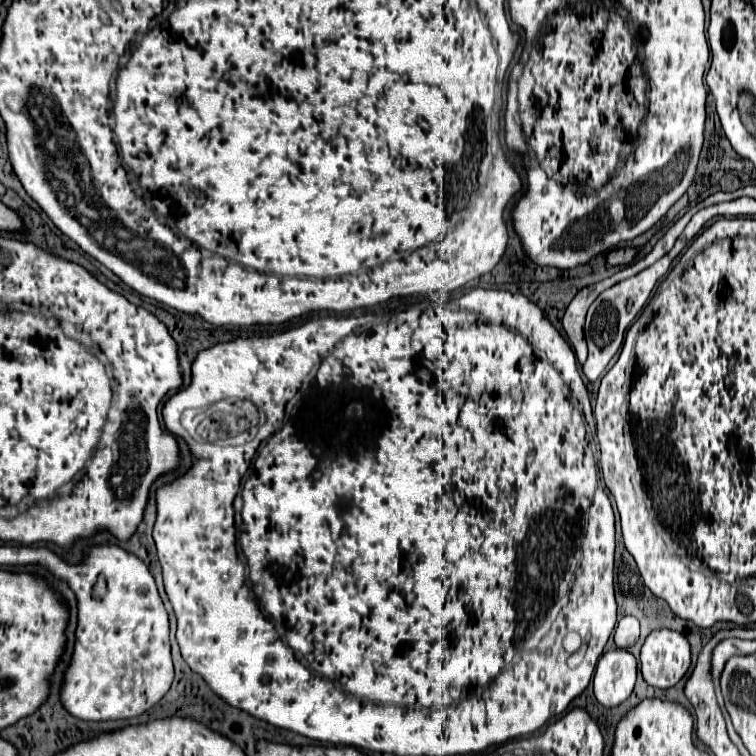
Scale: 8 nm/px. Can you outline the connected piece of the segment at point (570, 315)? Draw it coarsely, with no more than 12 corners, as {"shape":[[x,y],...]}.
{"shape":[[599,285],[581,289],[563,315],[563,329],[577,361],[588,349],[585,315],[599,295]]}

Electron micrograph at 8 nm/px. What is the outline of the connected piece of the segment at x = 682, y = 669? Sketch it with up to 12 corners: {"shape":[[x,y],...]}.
{"shape":[[659,629],[641,649],[643,679],[677,685],[691,667],[685,635]]}

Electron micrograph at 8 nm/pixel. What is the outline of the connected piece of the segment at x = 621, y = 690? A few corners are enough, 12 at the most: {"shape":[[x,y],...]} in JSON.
{"shape":[[627,649],[603,653],[593,691],[603,707],[631,695],[637,659]]}

